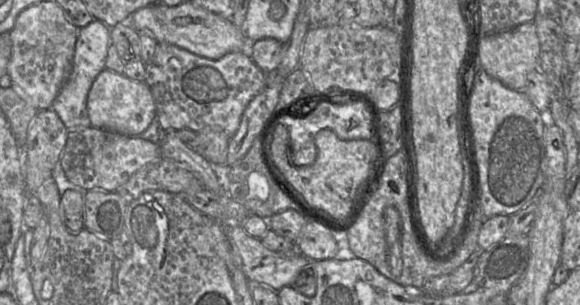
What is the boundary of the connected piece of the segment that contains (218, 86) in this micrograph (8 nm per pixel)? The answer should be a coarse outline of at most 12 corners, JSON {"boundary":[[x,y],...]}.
{"boundary":[[160,42],[145,83],[166,131],[232,137],[267,74],[248,52]]}

